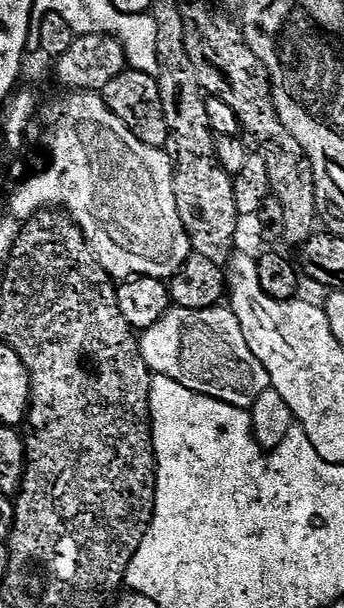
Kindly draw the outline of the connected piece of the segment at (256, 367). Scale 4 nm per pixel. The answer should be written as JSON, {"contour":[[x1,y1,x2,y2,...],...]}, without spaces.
{"contour":[[229,305,203,310,174,306,152,328,141,331,140,341,144,360,155,375,166,374,176,384,224,404,249,408,260,392,271,389,269,374,252,354]]}

